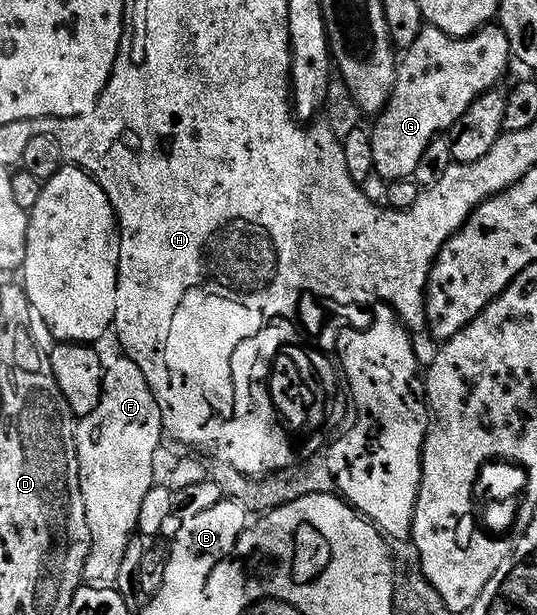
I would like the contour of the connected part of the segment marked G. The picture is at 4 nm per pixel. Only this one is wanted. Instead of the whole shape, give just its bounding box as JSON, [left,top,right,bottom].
[370,26,513,182]

